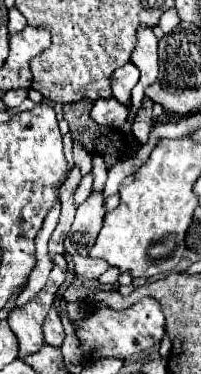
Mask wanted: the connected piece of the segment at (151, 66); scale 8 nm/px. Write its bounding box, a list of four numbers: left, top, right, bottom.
[130,28,158,112]

